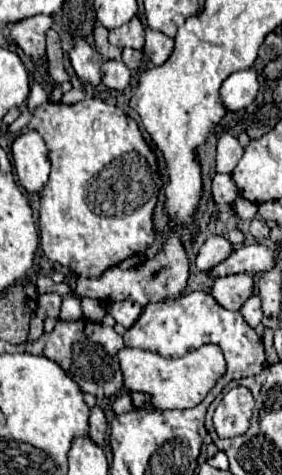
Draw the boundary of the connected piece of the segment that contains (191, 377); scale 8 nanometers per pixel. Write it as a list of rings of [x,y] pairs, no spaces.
[[[205,344],[181,358],[163,358],[141,348],[125,348],[119,352],[119,362],[125,388],[147,394],[147,406],[153,410],[185,410],[197,406],[225,372],[225,358],[217,344]]]

